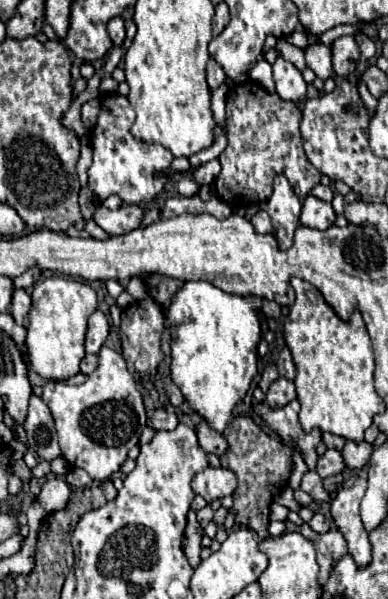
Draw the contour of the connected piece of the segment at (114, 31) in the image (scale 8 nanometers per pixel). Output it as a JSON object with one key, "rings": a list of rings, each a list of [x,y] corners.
{"rings":[[[114,17],[114,19],[108,23],[108,35],[110,35],[110,39],[112,39],[112,43],[114,43],[114,45],[122,45],[124,35],[126,35],[122,17]]]}

